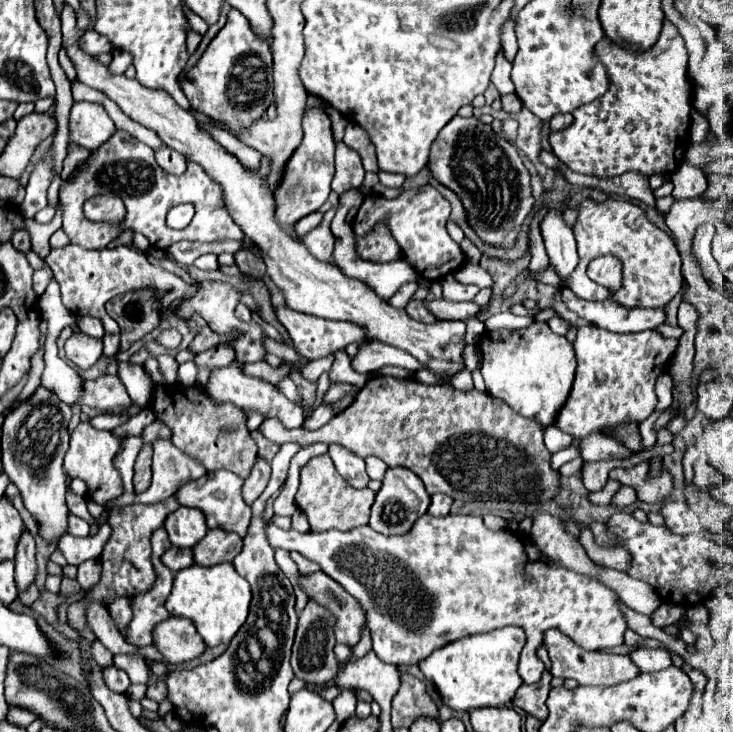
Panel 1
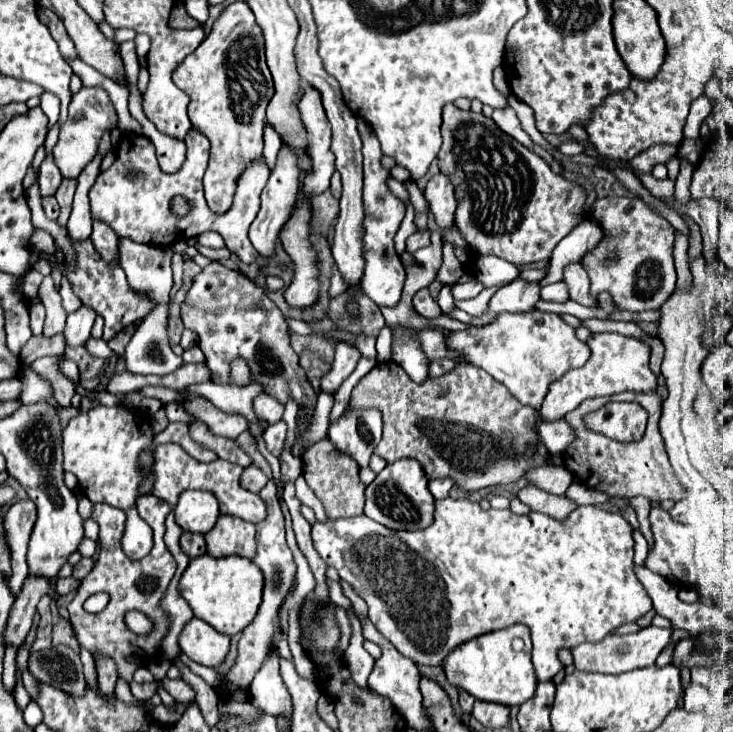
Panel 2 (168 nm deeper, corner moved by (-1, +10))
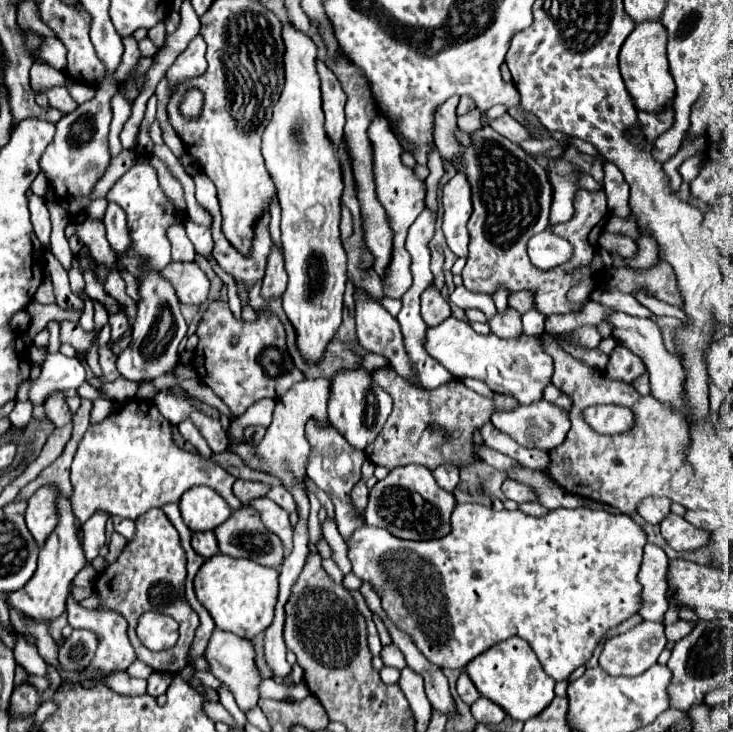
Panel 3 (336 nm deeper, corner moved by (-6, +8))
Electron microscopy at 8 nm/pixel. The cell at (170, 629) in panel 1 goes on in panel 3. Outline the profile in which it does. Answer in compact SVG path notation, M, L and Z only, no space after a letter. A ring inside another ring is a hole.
M214 630L212 636L210 636L210 642L206 646L206 652L204 652L204 658L210 666L210 672L226 686L230 686L234 698L236 698L236 704L238 708L246 714L248 710L252 710L258 702L258 672L254 668L254 648L250 644L250 640L246 638L240 638L240 636L234 636L230 632L222 632L222 630Z

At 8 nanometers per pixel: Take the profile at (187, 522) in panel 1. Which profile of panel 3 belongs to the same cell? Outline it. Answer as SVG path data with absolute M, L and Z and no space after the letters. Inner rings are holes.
M198 486L190 488L182 496L180 512L192 532L208 532L218 528L232 510L218 492L206 486Z

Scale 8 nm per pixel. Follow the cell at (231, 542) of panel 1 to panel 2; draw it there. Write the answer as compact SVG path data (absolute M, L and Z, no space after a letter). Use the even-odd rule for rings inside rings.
M219 516L217 526L205 534L207 554L221 556L243 556L253 558L255 554L255 524L249 524L235 516Z

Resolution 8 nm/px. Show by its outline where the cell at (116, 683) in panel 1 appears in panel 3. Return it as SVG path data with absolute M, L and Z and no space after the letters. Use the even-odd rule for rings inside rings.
M152 672L150 678L148 678L148 694L154 696L154 698L160 696L160 694L164 694L168 690L172 678L174 676L170 676L166 672Z

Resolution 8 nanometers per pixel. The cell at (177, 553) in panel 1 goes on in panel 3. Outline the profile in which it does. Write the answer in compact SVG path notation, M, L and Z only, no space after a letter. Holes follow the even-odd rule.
M194 532L192 534L192 548L196 550L196 554L200 554L204 558L214 556L218 552L214 532Z

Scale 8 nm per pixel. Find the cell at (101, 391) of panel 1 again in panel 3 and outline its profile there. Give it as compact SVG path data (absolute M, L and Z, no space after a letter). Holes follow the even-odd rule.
M52 392L44 402L44 412L56 426L64 426L72 420L72 412L68 410L64 392Z

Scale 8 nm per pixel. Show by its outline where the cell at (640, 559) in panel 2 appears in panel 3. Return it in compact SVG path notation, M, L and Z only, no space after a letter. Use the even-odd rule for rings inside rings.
M654 544L644 546L644 560L641 562L638 582L642 584L642 610L638 612L644 620L664 622L664 614L668 610L666 602L666 570L668 556L662 548Z

